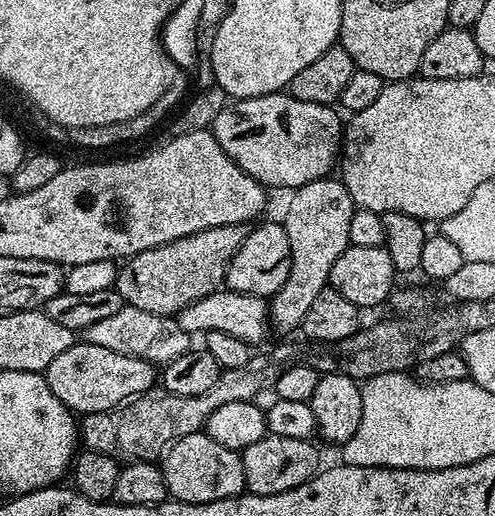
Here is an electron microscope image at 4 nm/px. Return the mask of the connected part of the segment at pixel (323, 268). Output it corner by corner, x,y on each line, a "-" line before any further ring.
337,178
312,180
292,189
290,196
293,197
285,208
283,223
287,230
287,242
291,242
291,274
287,274
287,282
283,282
283,286
279,286
279,290
268,301
272,327
281,332
289,332
292,328
300,329
301,319
307,314
307,306
311,306
311,302
319,298
323,289
329,287
329,275
331,266
335,266
335,258
339,258
343,250
351,247
351,214
355,207
351,194
347,194
347,186

